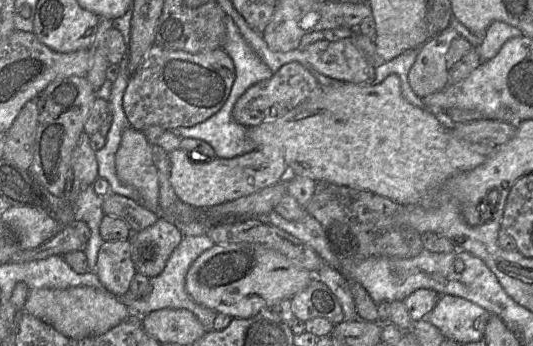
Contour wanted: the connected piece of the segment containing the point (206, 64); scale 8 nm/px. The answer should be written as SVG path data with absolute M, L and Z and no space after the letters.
M155 43L129 79L123 97L124 112L136 130L149 126L161 126L166 130L192 127L221 109L234 80L233 61L222 48L192 54L168 50Z

